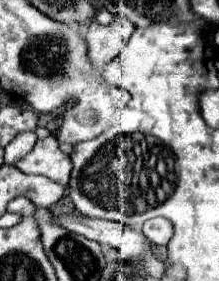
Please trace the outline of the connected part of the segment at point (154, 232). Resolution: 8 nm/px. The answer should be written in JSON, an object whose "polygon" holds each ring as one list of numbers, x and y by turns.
{"polygon":[[157,217,157,219,149,219,145,221,143,225,143,233,145,237,153,243,153,245,167,245,173,231,171,231,171,223,163,217]]}

